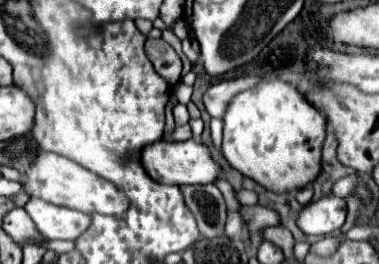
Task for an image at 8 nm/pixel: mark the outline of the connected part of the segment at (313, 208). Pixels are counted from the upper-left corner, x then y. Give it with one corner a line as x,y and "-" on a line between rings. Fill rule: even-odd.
324,196
316,202
306,204
300,210
296,224
304,234
328,236
340,230
344,220
346,220
346,202
338,196

